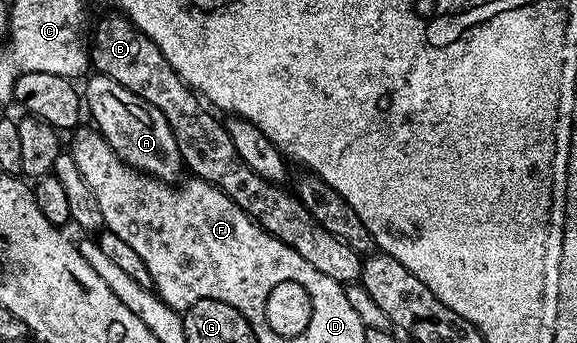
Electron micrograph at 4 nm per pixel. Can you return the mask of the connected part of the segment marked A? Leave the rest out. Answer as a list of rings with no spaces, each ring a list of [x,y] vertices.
[[[91,74],[86,77],[87,92],[85,88],[85,108],[91,111],[94,127],[99,129],[100,134],[109,142],[109,146],[117,153],[122,160],[131,168],[137,168],[141,172],[146,172],[149,176],[154,176],[156,180],[171,182],[178,174],[179,168],[184,167],[183,159],[177,146],[177,138],[161,110],[157,106],[149,106],[133,90],[125,90],[121,82],[113,82],[113,78]]]

